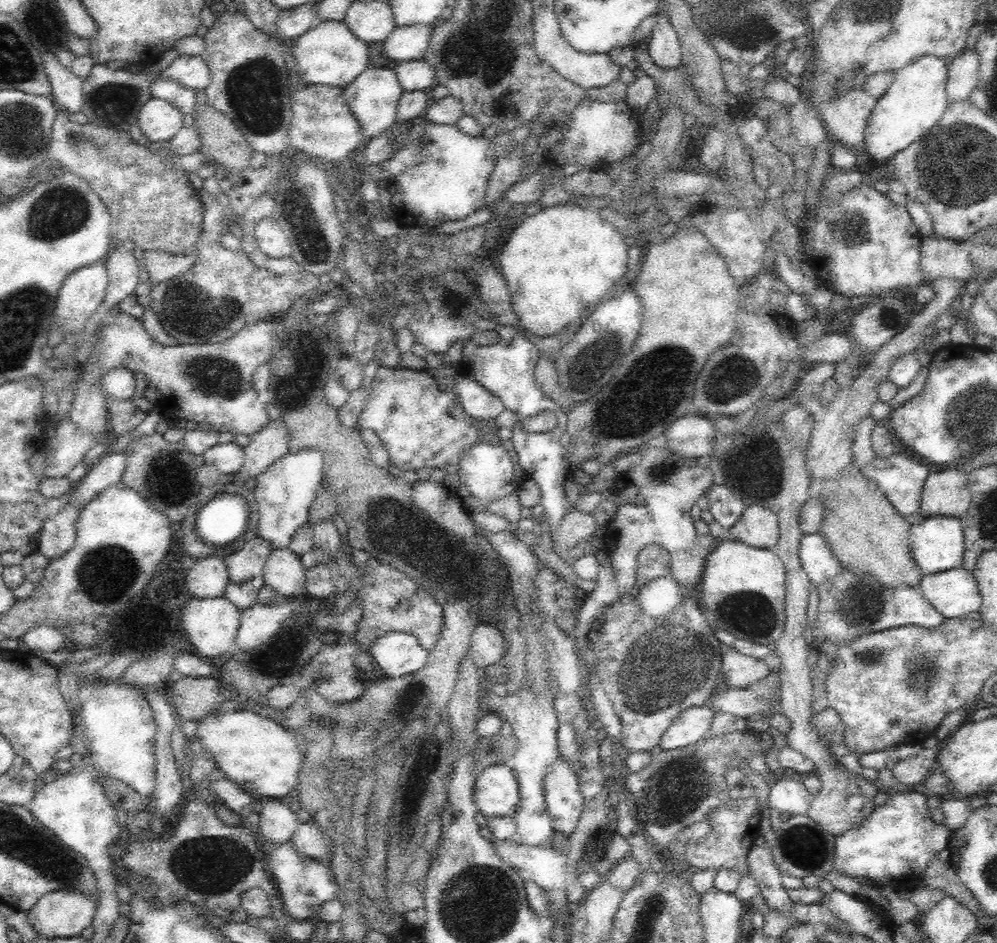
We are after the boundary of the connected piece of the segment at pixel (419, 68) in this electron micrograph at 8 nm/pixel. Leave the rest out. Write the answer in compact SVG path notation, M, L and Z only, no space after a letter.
M422 60L401 62L395 66L395 71L404 91L430 91L435 85L434 69Z

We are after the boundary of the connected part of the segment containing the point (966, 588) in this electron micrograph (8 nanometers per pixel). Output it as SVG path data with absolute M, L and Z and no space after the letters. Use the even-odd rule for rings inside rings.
M946 570L941 573L927 574L921 578L920 586L924 598L945 618L964 617L969 612L980 610L981 596L977 587L976 579L972 571Z

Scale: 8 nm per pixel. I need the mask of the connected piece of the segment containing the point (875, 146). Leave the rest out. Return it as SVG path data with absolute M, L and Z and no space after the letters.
M926 55L895 72L894 80L888 90L877 99L866 122L863 144L872 158L886 160L886 164L889 164L897 152L920 140L941 119L949 105L946 95L948 61Z

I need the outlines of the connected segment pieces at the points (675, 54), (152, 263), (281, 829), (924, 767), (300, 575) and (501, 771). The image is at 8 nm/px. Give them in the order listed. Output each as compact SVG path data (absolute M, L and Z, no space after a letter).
M662 7L658 10L656 17L648 46L649 55L660 69L679 68L682 66L682 59L677 32Z
M145 250L142 267L147 269L147 282L154 286L159 282L172 281L173 278L187 273L194 261L196 258L192 253L183 256Z
M268 800L262 806L258 806L259 826L262 837L272 845L281 845L291 840L298 826L298 817L292 812L290 806L286 806L280 800Z
M922 747L918 754L897 760L892 769L893 775L889 780L900 782L906 787L918 788L923 780L931 775L930 770L934 768L935 760L936 749Z
M290 547L272 549L263 568L264 584L278 592L280 596L297 597L305 594L306 568L301 556Z
M507 764L478 769L473 793L476 811L486 817L507 817L520 806L520 789L514 771Z

